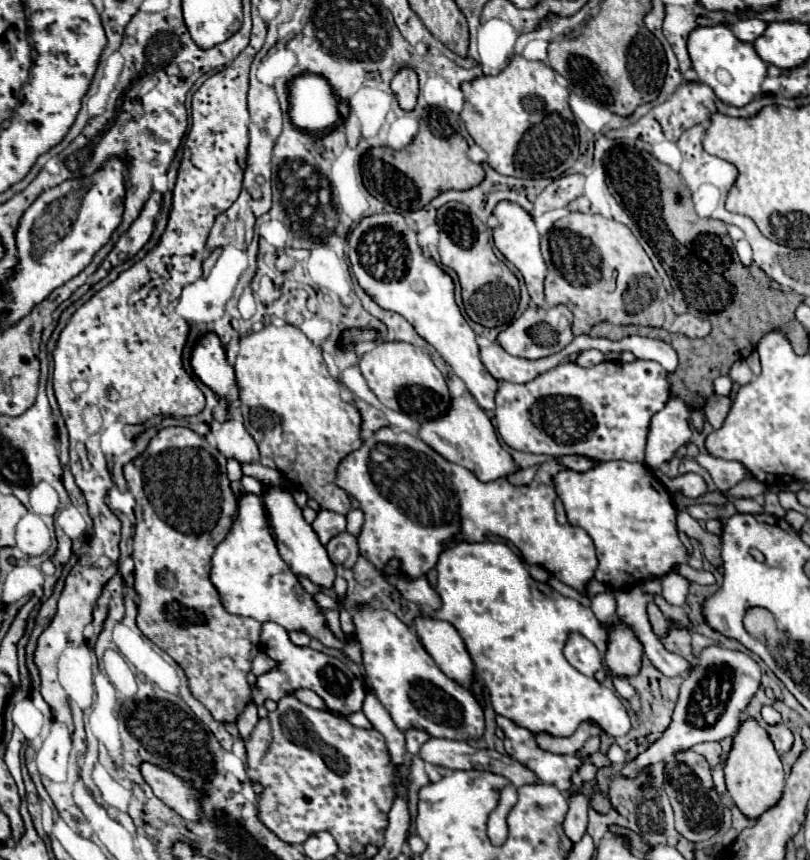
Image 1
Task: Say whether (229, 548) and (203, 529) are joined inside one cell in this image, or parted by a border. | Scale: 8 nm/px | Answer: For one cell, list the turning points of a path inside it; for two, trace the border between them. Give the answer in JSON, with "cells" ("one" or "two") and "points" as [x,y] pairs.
{"cells":"two","points":[[238,498],[235,519],[226,538],[216,547],[211,558],[209,570],[210,581],[216,588],[216,591],[218,591],[222,602]]}

